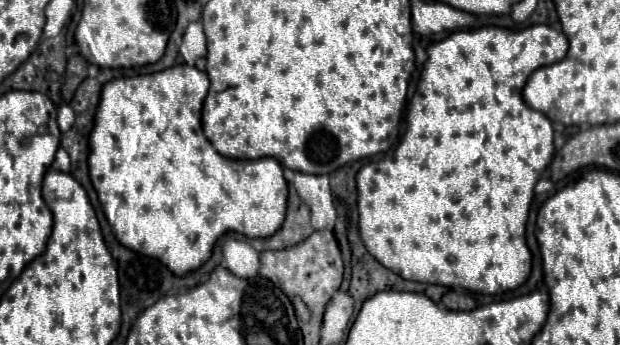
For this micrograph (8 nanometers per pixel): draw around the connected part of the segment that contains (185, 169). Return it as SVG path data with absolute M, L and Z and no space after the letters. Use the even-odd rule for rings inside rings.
M187 64L173 66L173 68L167 68L163 72L149 74L149 76L119 78L119 80L107 82L103 86L103 92L101 92L101 104L99 104L99 110L97 110L95 128L93 128L91 138L89 138L89 146L91 146L89 176L91 176L91 182L97 190L97 194L99 194L99 202L103 202L103 212L105 212L117 240L123 246L127 246L129 250L135 250L139 254L153 256L153 258L161 260L175 276L187 276L187 274L195 272L197 268L201 268L211 258L219 236L223 236L225 232L239 232L239 234L245 234L245 236L251 236L251 238L269 238L283 226L285 214L287 214L287 180L283 178L283 168L275 158L229 160L229 158L223 158L219 152L215 152L211 142L203 136L201 108L203 108L203 100L207 96L207 90L209 90L207 74L201 72L201 70L195 70Z

